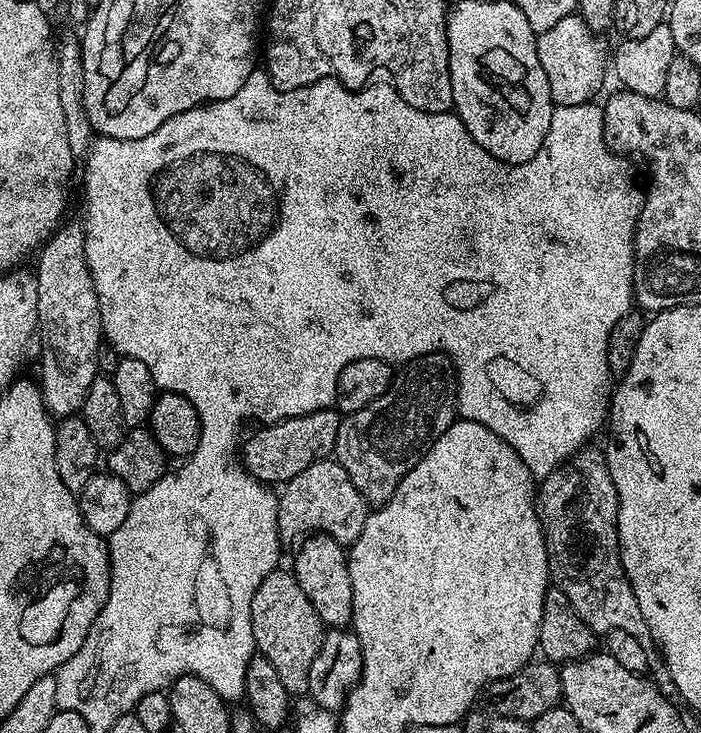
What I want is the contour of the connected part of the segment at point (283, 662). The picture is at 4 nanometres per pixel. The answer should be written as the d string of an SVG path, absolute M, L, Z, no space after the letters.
M277 570L266 574L252 599L250 622L256 652L266 657L274 670L278 670L278 678L282 686L286 686L289 697L303 697L308 690L310 662L314 662L314 654L318 654L322 646L326 625L321 622L314 606L310 606L310 598L302 594L302 586L298 586L291 571Z

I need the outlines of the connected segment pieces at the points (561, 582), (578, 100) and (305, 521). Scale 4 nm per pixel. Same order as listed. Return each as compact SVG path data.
M585 446L579 452L569 456L559 468L539 481L536 490L536 513L540 519L540 529L544 535L548 574L551 583L566 594L570 606L597 634L607 634L610 630L626 630L626 634L638 638L642 650L646 650L646 662L651 679L665 694L675 693L676 687L670 678L670 670L664 664L664 658L656 647L650 634L650 626L646 626L646 618L642 618L642 609L638 607L638 598L634 598L634 590L620 565L620 543L618 542L618 498L614 490L614 482L610 478L608 458L603 451L593 446Z
M579 14L562 18L562 22L537 35L538 62L542 62L546 82L550 82L553 105L578 106L595 97L592 95L604 84L604 68L606 72L610 64L610 48L604 45L604 39L603 35L586 26Z
M327 458L302 470L294 479L283 485L278 499L278 530L281 541L299 541L309 534L329 536L339 544L351 546L362 534L362 526L368 521L370 505L363 494L350 482L350 474L334 458Z

